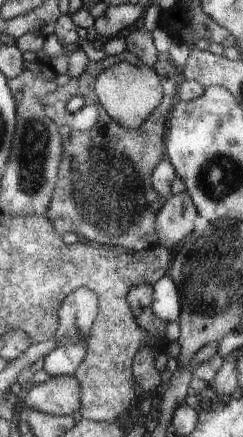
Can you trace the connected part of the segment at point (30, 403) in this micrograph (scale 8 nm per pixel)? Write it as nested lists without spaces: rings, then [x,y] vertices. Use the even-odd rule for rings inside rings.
[[[75,375],[51,377],[47,382],[34,384],[22,396],[23,406],[29,410],[71,416],[82,407],[82,384]]]

